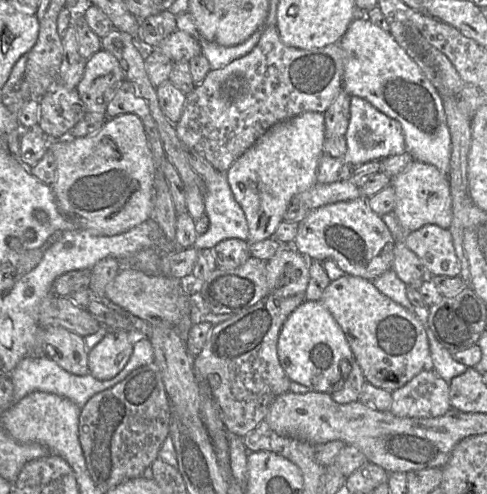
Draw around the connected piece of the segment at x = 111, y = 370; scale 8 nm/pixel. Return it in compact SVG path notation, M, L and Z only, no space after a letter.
M109 330L88 354L89 373L98 380L115 377L128 362L135 337L126 330Z

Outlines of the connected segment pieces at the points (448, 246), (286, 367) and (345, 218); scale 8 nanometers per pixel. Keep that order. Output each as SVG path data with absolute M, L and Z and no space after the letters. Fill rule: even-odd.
M427 224L410 232L404 240L426 266L430 276L460 276L460 262L456 256L453 238L448 229ZM431 254L431 258L427 258Z
M304 300L287 317L279 333L277 354L281 367L291 381L311 391L329 394L342 377L340 361L353 362L351 348L341 327L320 301Z
M368 198L327 204L311 210L298 223L298 233L291 244L312 260L333 260L348 275L372 281L392 269L396 241L382 217L368 204Z

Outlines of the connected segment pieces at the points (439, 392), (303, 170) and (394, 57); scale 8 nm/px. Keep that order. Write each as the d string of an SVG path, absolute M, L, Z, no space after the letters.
M423 369L392 392L389 411L404 418L433 418L451 409L449 384L433 369Z
M303 112L271 126L228 168L229 186L247 220L248 243L274 238L294 196L317 183L317 168L324 153L324 141L324 113Z
M359 13L349 24L339 41L344 51L343 90L350 96L361 97L390 118L397 120L404 134L406 152L414 160L432 164L448 176L451 157L451 135L443 108L443 98L416 62L396 42L389 31L373 24L366 13Z

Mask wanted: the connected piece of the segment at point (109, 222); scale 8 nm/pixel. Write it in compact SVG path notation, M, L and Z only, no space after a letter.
M133 113L108 118L101 129L85 137L49 139L57 163L57 179L49 185L59 212L78 228L94 235L114 236L129 231L151 218L154 163L144 126Z

